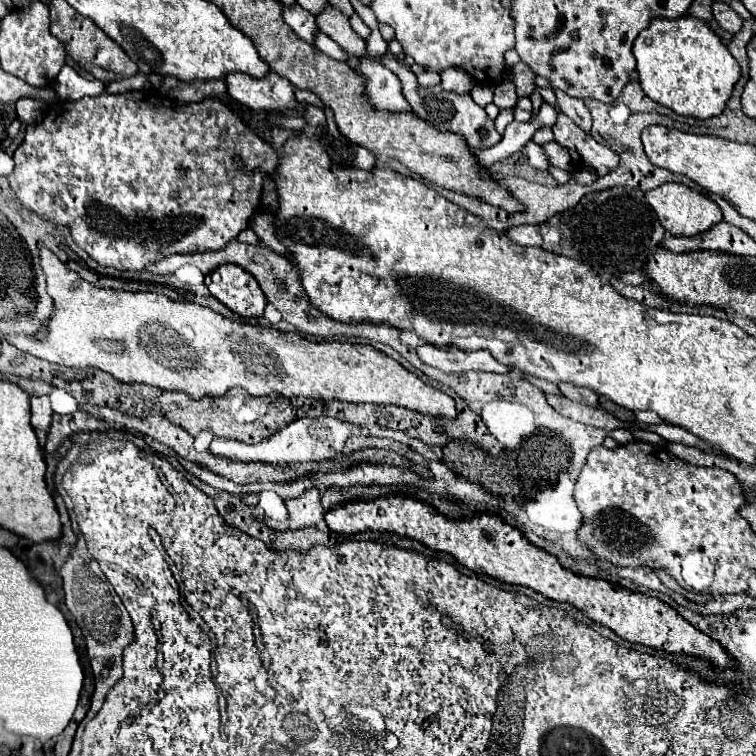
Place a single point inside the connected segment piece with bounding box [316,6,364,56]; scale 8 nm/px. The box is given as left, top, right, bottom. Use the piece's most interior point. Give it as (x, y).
(331, 21)

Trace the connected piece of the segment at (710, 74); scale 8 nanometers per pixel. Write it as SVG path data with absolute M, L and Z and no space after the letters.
M688 14L676 20L650 20L648 28L634 40L634 56L646 96L684 116L712 118L722 114L740 78L740 66L718 34L704 20Z

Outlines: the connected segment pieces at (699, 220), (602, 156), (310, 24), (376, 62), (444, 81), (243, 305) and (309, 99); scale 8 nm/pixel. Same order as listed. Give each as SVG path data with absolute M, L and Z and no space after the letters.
M678 182L662 184L662 186L646 192L646 200L654 208L662 228L674 236L694 236L694 234L700 234L700 232L712 228L714 224L718 224L718 220L722 220L720 206L716 202L712 202L708 196L704 196L702 192L698 192L686 184L678 184Z
M558 112L552 132L554 140L570 150L574 168L588 170L590 166L596 176L604 176L618 166L618 160L614 160L614 150L606 144L596 142L588 132L580 130L566 114Z
M294 6L294 8L284 8L284 20L286 24L308 44L314 44L314 16L304 10L302 6Z
M378 28L366 40L366 56L360 58L360 74L366 80L366 100L382 112L412 112L412 106L402 94L402 84L382 62L386 42L378 34Z
M450 67L441 74L441 85L448 92L456 92L456 94L468 94L470 90L476 86L474 78L470 78L470 74L466 74L460 68Z
M224 264L206 274L210 294L224 302L234 314L242 318L258 318L264 314L266 296L252 274L236 264Z
M296 90L296 92L294 92L294 96L296 96L296 100L298 100L300 104L312 104L312 106L324 108L322 100L318 100L318 96L316 96L316 94L312 94L312 92L306 92L306 90Z

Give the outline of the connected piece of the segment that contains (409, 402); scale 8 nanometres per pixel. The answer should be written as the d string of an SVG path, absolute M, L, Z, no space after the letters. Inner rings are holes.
M46 248L40 250L40 260L46 272L48 294L56 304L56 312L48 328L44 328L38 338L6 336L10 344L36 358L70 368L98 368L112 374L120 382L140 382L148 386L158 386L160 390L186 392L192 398L222 398L222 394L226 394L230 388L246 386L246 392L252 396L280 394L378 406L394 404L408 410L418 410L420 414L434 414L438 418L454 418L454 414L458 412L456 402L448 394L428 386L416 374L408 372L396 360L368 344L364 346L342 342L312 342L294 332L280 332L268 326L224 318L202 304L174 302L154 292L120 292L110 288L98 288L82 280L78 274L74 274L74 270L66 268L60 258Z

